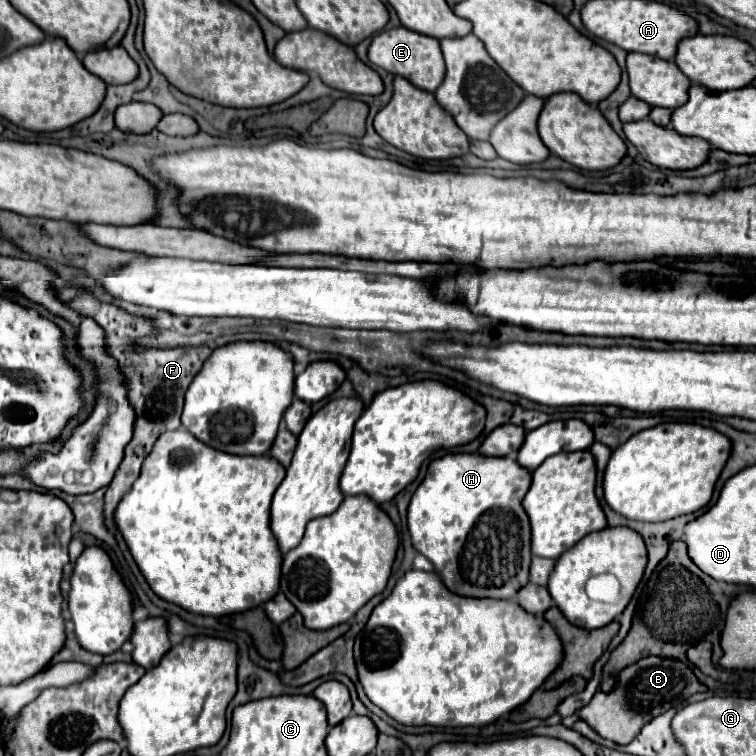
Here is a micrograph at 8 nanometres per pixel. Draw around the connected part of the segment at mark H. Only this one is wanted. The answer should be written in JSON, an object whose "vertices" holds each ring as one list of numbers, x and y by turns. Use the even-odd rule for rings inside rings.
{"vertices":[[445,454,429,464,427,476,411,498,407,522,413,546,435,564,451,592,473,598,513,598,529,582,531,528,521,508,529,484,531,472,513,458]]}

